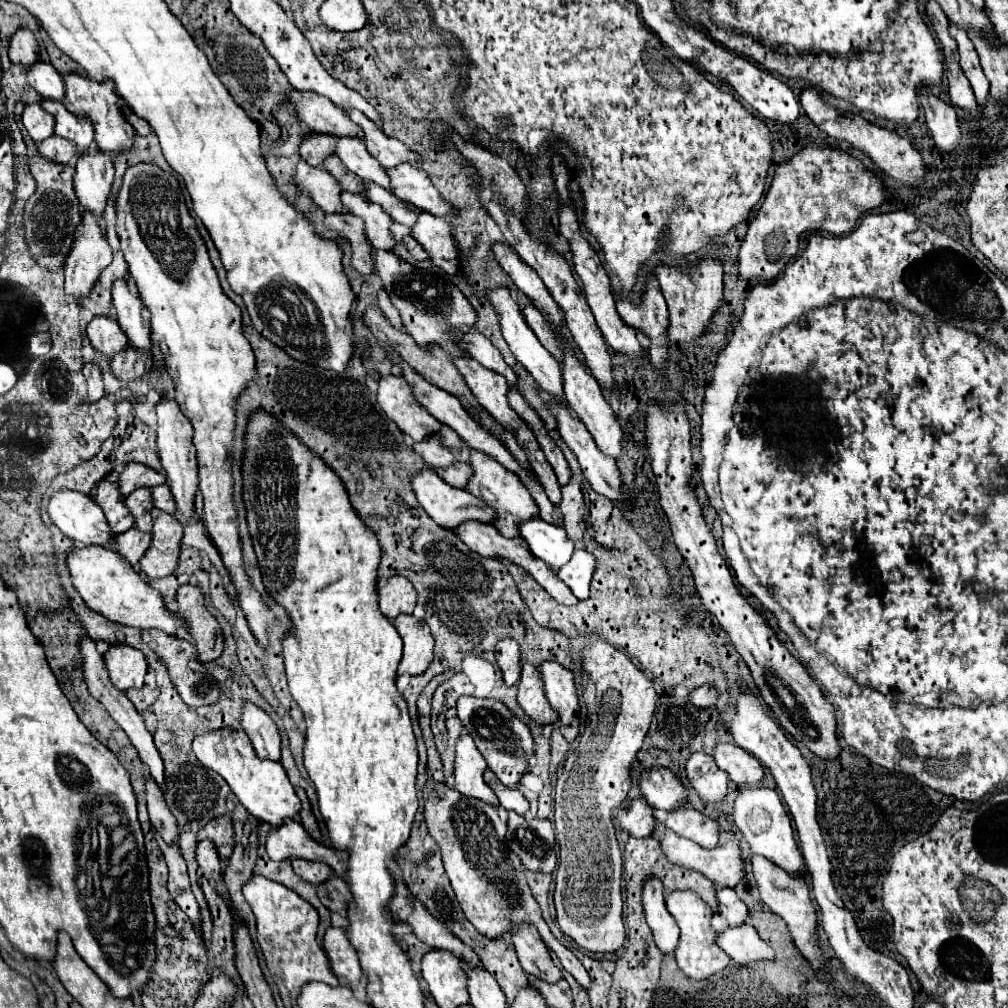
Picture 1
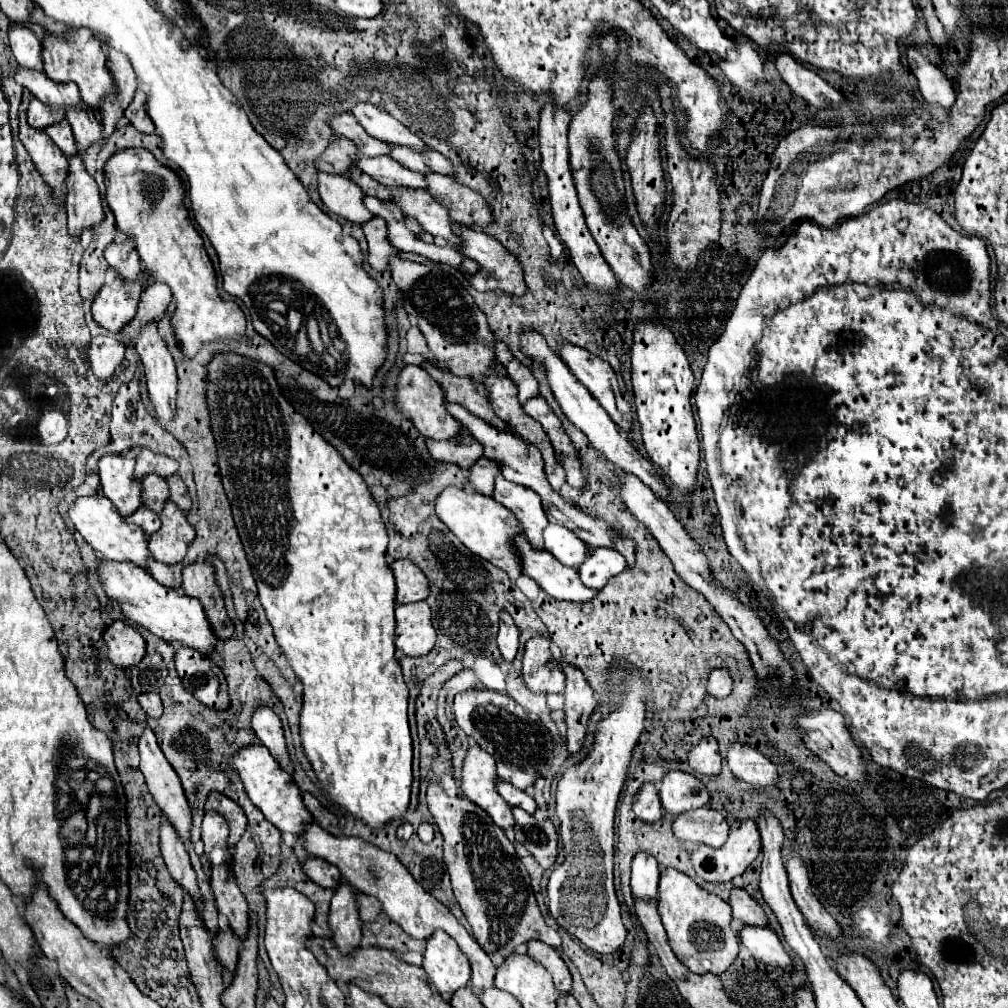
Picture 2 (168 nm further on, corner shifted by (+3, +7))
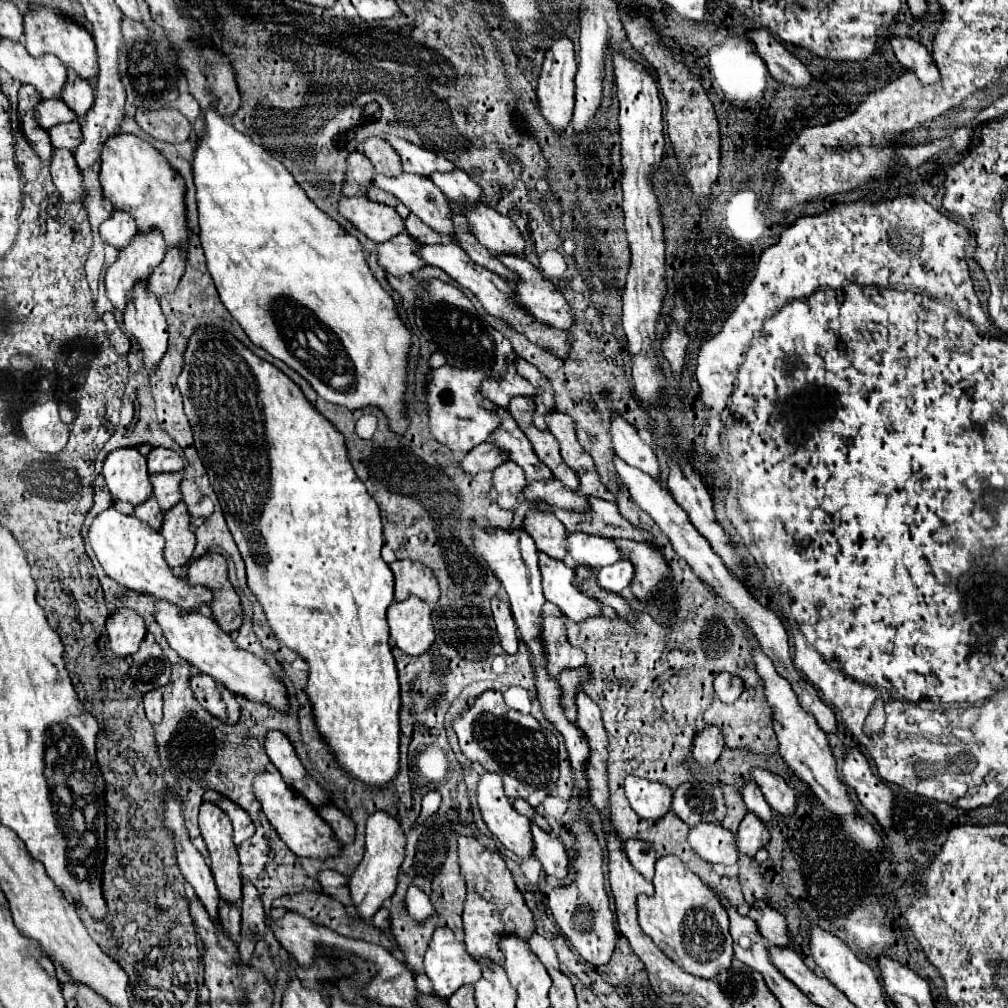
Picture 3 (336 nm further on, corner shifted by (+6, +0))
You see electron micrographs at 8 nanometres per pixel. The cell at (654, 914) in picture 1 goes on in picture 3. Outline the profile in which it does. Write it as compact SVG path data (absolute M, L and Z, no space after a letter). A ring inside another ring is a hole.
M628 841L624 851L626 851L628 861L632 863L632 867L638 869L638 873L646 881L652 881L652 877L654 877L654 863L656 863L654 849L650 849L650 845L642 845L640 841Z

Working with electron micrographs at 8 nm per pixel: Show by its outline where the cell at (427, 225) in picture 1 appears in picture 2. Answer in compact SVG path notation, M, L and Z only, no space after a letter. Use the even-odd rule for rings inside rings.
M453 226L457 236L463 240L461 244L461 252L473 260L479 262L481 270L475 274L475 276L467 276L467 280L471 282L471 286L479 292L495 292L495 290L501 290L501 292L507 292L507 294L525 294L525 280L523 280L523 270L521 270L521 264L517 258L513 258L509 254L509 250L497 242L495 238L487 236L485 232L481 230L473 230L473 228L463 228L463 226Z

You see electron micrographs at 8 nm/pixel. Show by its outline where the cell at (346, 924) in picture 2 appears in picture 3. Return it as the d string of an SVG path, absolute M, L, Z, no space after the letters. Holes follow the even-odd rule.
M374 813L374 817L370 817L366 823L366 853L350 879L350 895L356 909L354 919L370 919L382 907L382 903L394 895L404 843L404 831L396 819L388 817L386 813Z

